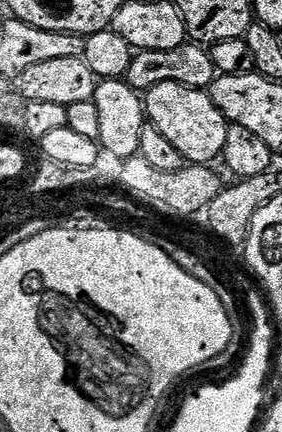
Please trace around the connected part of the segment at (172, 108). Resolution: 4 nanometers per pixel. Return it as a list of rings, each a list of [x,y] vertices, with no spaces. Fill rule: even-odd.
[[[164,81],[164,85],[156,85],[151,91],[145,92],[144,102],[148,122],[156,125],[156,129],[160,129],[160,133],[164,133],[164,137],[168,137],[168,141],[172,141],[172,145],[180,149],[180,153],[184,153],[187,164],[210,165],[215,162],[213,159],[217,160],[221,156],[224,141],[228,141],[230,123],[212,101],[209,90],[180,85],[176,81]]]

